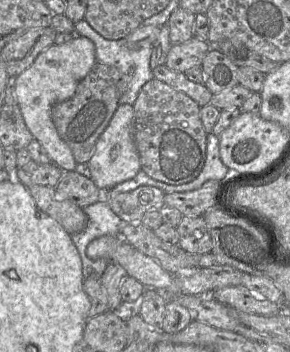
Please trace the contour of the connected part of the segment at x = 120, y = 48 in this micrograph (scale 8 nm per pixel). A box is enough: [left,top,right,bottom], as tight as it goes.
[74,19,154,105]

